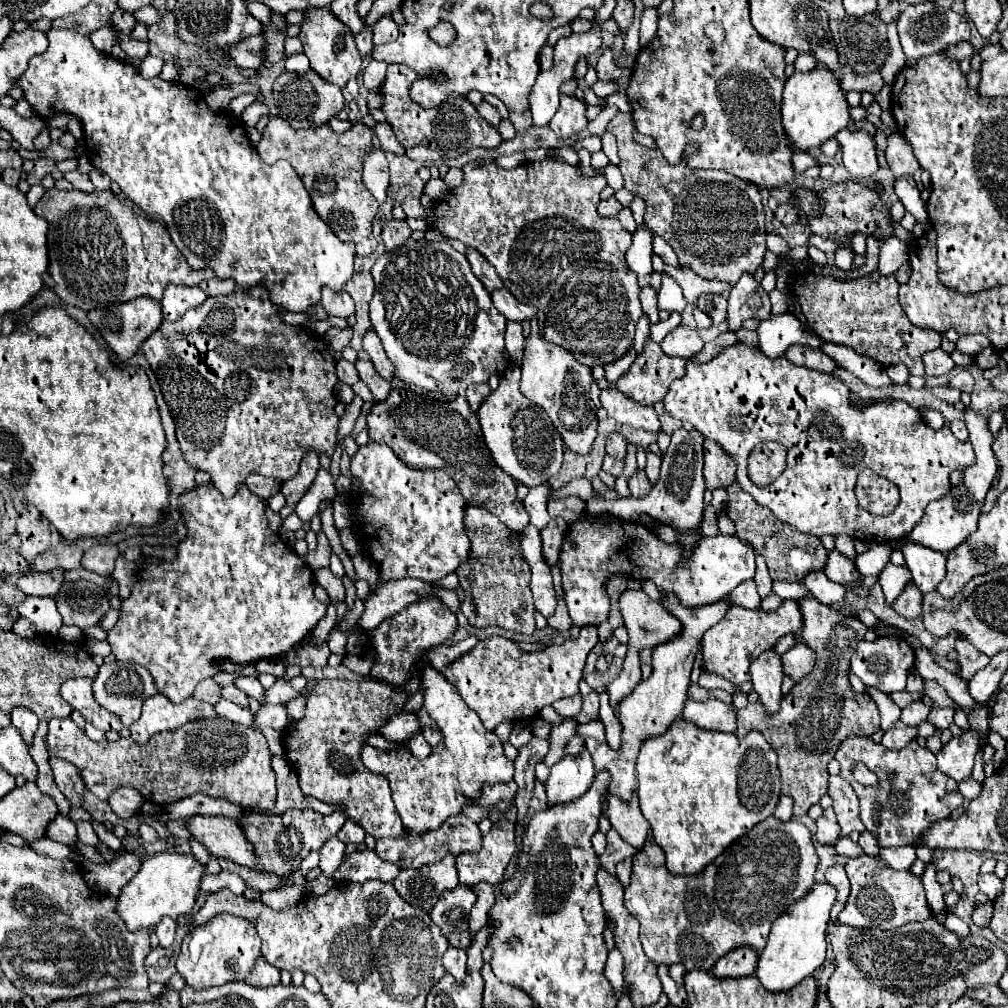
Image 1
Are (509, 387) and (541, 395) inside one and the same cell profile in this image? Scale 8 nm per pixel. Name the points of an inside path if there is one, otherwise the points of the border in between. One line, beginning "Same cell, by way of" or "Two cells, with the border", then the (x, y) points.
Two cells, with the border (520, 363), (520, 391), (523, 393), (523, 396), (526, 396), (531, 402), (543, 408), (547, 413), (551, 422), (559, 431), (565, 448)

